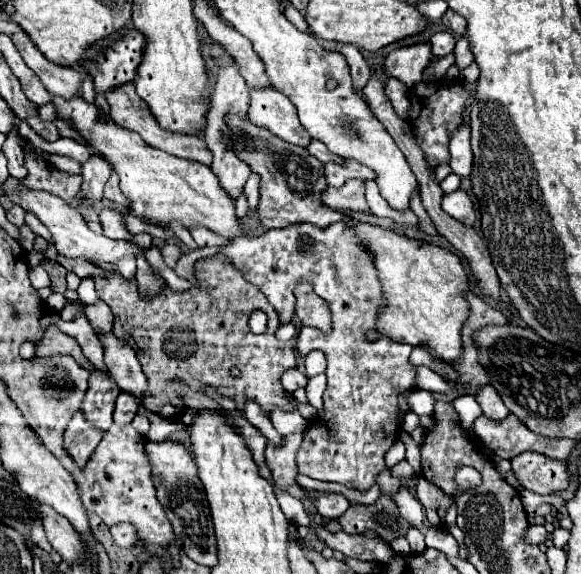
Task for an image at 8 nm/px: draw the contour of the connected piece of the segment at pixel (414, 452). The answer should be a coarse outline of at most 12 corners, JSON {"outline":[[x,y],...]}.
{"outline":[[401,431],[407,449],[405,459],[415,472],[421,472],[420,446],[409,433]]}

